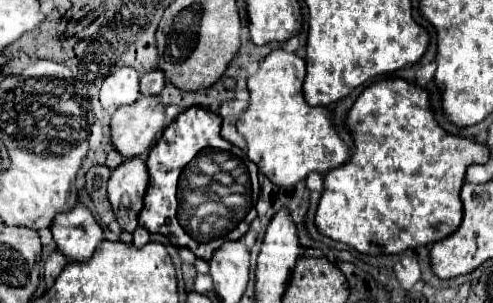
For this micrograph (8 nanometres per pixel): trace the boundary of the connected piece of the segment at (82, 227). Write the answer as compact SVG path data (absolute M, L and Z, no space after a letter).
M77 204L69 212L61 212L53 218L51 224L53 238L57 242L57 248L75 262L89 260L97 248L97 244L103 240L103 230L89 212L87 206Z

